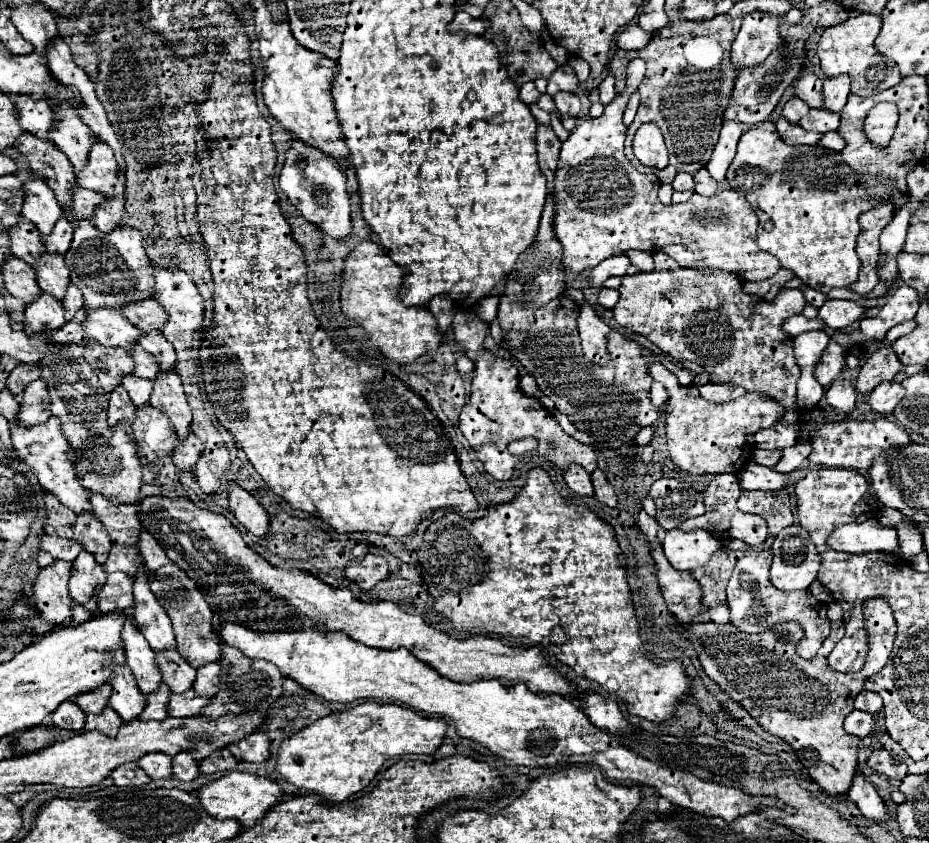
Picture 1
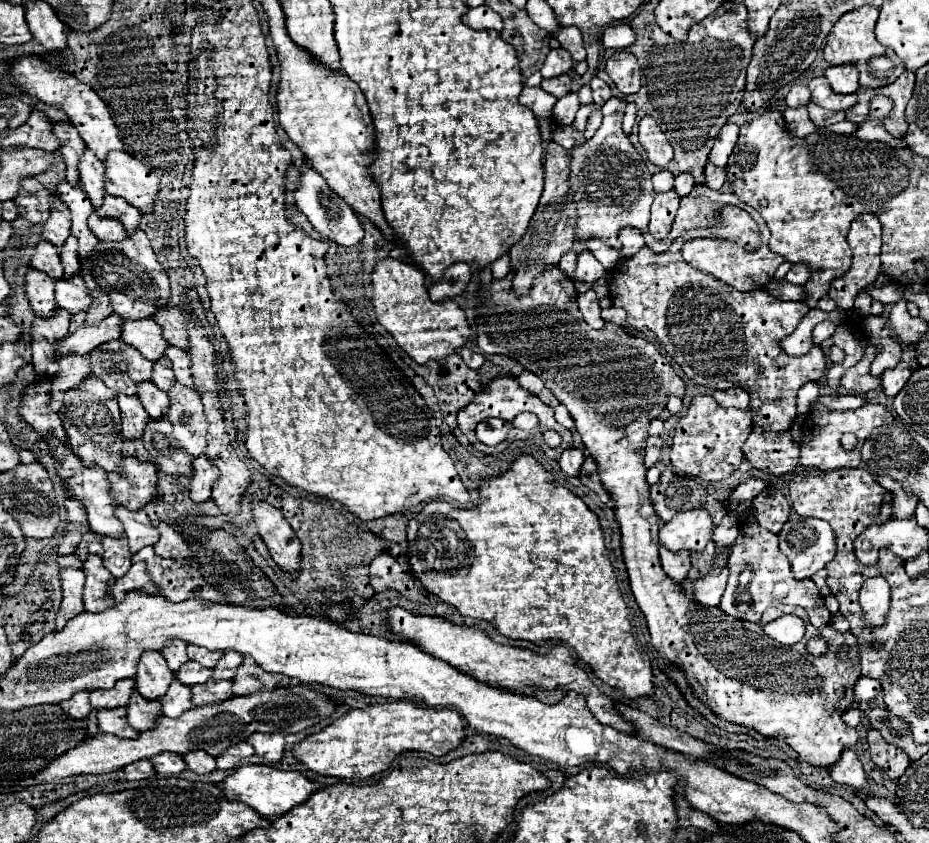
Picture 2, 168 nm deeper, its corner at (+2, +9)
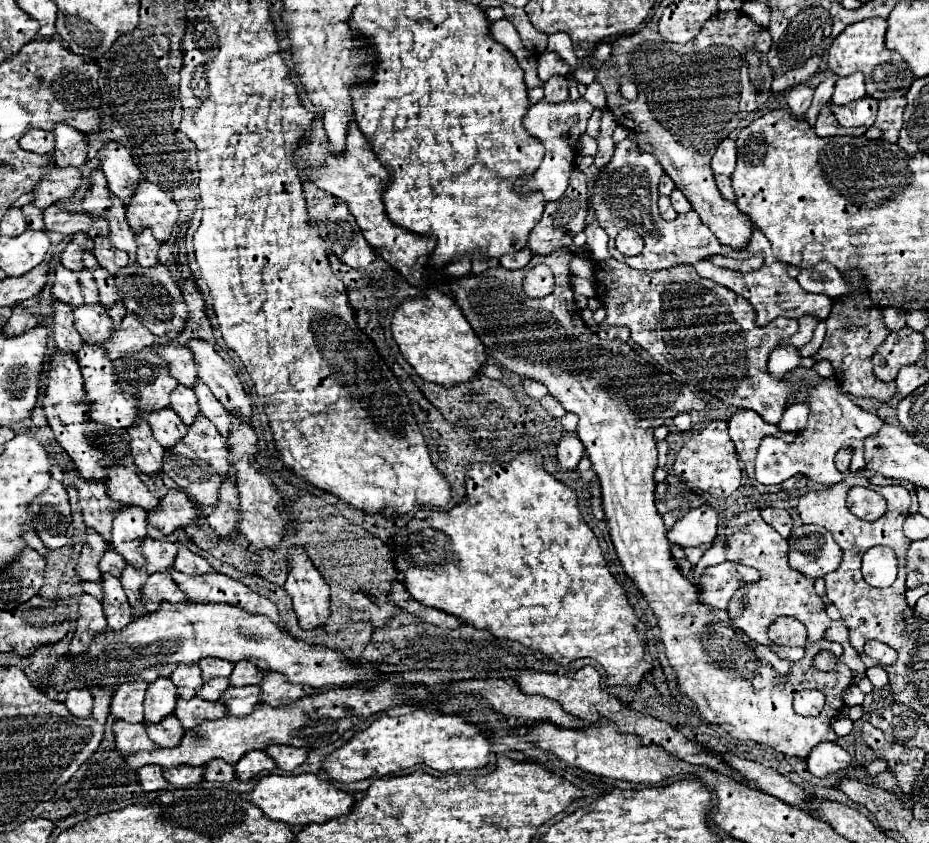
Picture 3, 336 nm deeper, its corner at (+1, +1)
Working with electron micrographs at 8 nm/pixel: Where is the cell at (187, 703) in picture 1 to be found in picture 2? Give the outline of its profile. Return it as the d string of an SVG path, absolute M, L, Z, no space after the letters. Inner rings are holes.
M210 680L208 684L192 686L192 702L196 706L204 704L218 704L222 700L234 698L232 694L232 680Z

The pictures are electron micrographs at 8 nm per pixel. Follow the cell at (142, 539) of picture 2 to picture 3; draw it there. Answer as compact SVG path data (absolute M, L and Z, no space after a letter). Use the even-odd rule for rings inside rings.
M143 538L139 542L141 554L145 556L145 572L167 572L171 568L177 546L165 540L153 540L153 538Z

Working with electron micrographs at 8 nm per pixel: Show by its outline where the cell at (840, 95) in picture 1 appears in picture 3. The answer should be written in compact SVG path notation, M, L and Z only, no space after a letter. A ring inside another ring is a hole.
M855 72L855 74L845 76L845 78L839 78L835 82L835 90L833 90L831 102L837 104L837 106L843 106L843 104L849 104L849 102L859 100L863 96L865 96L863 74L861 72Z

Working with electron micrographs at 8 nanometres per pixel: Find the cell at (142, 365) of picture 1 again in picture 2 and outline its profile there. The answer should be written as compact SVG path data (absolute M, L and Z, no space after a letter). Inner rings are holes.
M164 358L162 362L158 360L156 364L154 364L154 374L152 374L152 382L160 388L160 390L164 390L164 392L168 392L174 384L176 384L176 378L174 378L174 370L172 370L172 362L168 360L168 358Z

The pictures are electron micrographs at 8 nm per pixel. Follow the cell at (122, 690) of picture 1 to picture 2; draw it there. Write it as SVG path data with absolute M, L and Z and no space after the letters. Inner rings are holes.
M134 692L130 698L130 704L126 706L130 726L138 732L154 728L156 720L162 714L160 708L162 708L162 704L158 704L158 700L144 700L138 692Z

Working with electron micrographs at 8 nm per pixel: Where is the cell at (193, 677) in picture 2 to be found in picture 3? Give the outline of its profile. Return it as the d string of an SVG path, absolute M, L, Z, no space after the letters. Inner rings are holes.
M213 678L213 680L207 680L207 682L201 686L201 690L199 690L197 696L203 698L203 700L215 702L215 700L219 700L221 692L227 690L227 688L229 688L229 678Z

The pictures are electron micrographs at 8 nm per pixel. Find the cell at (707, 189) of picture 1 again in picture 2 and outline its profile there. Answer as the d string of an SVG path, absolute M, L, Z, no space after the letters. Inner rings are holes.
M712 162L706 164L706 186L712 190L720 190L726 182L726 170L714 166Z

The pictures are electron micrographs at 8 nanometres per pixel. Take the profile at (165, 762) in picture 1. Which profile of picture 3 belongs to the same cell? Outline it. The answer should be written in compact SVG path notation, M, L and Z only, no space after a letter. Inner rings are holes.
M175 766L163 770L163 778L173 786L187 786L203 780L203 766Z

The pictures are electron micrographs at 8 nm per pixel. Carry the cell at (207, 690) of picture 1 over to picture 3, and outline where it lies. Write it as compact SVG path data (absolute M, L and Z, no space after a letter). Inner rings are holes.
M247 662L235 664L235 668L233 668L231 676L229 676L231 686L259 684L259 680L263 680L263 672L259 672L259 668L255 668L255 664L247 664Z

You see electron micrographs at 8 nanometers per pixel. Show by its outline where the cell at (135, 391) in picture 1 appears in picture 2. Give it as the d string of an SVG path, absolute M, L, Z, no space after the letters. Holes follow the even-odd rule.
M142 382L142 384L138 384L138 398L140 398L140 402L144 404L146 412L150 414L150 418L158 420L158 418L166 416L168 406L170 406L168 394L162 392L162 390L158 390L152 382Z

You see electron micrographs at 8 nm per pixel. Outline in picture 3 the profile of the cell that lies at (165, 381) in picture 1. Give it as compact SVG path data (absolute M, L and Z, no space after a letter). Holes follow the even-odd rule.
M203 414L195 416L193 424L189 424L187 434L183 436L183 442L197 454L199 460L207 462L217 474L221 474L221 476L227 474L227 470L229 470L227 444L209 418L205 418Z

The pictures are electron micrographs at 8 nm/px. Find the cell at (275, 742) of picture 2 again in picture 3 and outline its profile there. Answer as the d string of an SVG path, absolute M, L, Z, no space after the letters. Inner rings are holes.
M273 744L265 752L267 752L267 756L271 756L275 760L277 768L285 770L285 772L295 770L307 758L307 750L305 748L291 748L291 746L275 746Z

